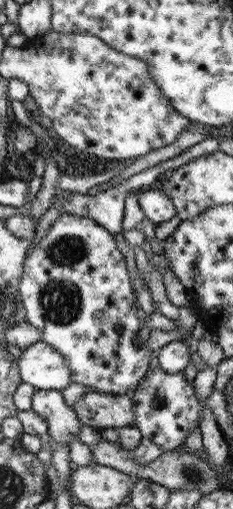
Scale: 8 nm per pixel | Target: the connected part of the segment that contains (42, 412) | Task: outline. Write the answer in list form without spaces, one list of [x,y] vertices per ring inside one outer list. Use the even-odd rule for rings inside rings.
[[[35,389],[30,409],[45,421],[45,433],[56,444],[68,446],[72,438],[78,437],[81,424],[73,407],[65,404],[61,391]]]

